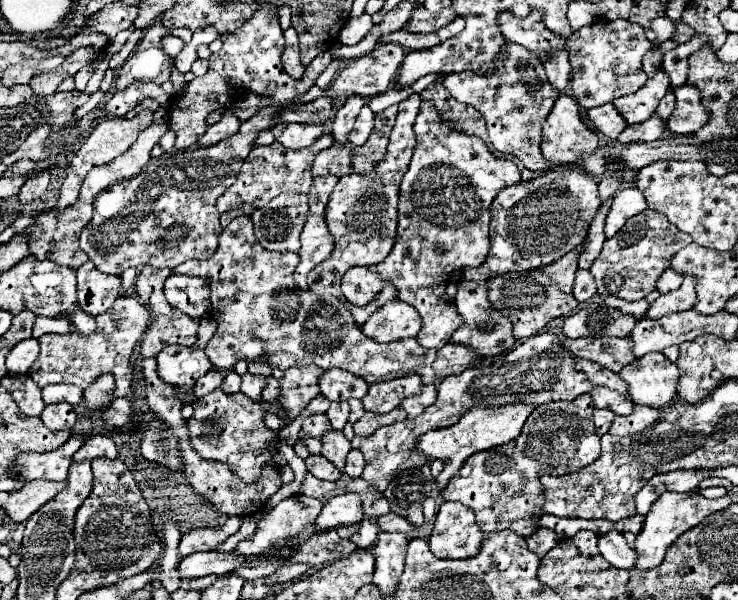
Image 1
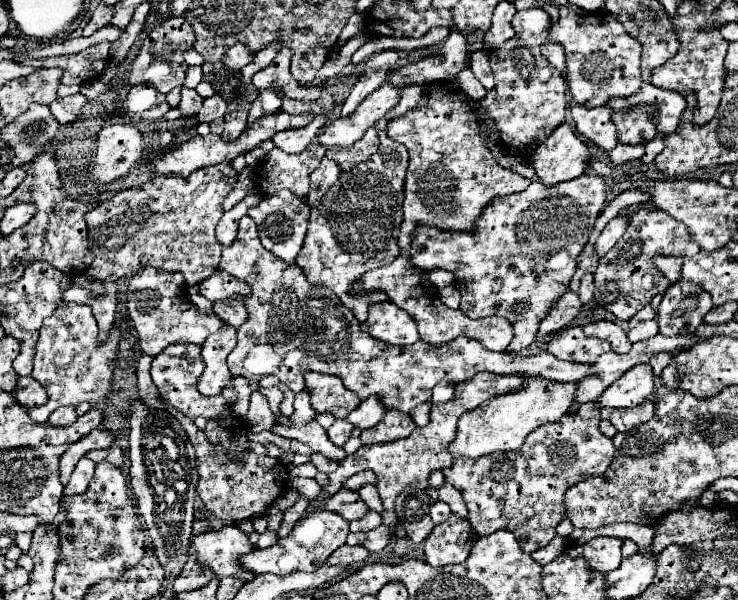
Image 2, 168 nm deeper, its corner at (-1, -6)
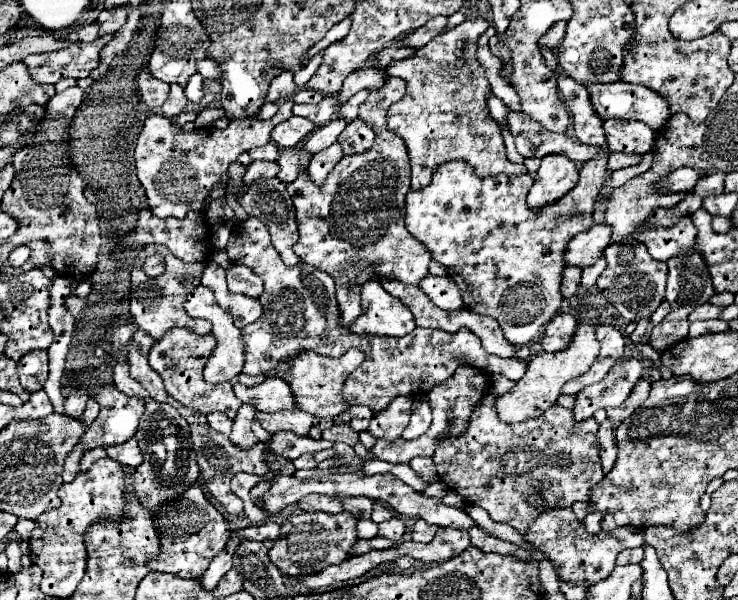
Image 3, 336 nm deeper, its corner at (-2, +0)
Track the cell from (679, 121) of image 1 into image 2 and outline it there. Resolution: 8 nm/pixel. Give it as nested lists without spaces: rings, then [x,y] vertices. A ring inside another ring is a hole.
[[[643,84],[639,94],[631,94],[627,98],[613,98],[611,102],[607,102],[611,110],[629,110],[631,106],[639,106],[639,104],[653,104],[655,110],[659,110],[659,114],[655,114],[657,132],[667,136],[675,132],[687,102],[679,92],[661,90],[653,84]]]

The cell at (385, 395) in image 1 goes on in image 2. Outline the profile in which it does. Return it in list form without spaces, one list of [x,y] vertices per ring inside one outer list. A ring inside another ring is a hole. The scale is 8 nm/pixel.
[[[371,396],[371,398],[363,400],[363,402],[359,404],[359,408],[355,408],[355,410],[347,416],[347,420],[349,420],[353,426],[357,426],[357,428],[367,430],[367,428],[375,426],[375,422],[379,422],[383,414],[385,414],[383,402],[381,402],[377,396]]]

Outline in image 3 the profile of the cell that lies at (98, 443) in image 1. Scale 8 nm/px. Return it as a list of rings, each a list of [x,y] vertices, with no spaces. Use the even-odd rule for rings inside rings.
[[[130,438],[130,440],[126,440],[122,444],[116,444],[116,446],[106,446],[104,450],[112,460],[120,462],[122,466],[136,468],[140,464],[140,460],[142,460],[142,454],[140,454],[140,448],[136,444],[136,438]]]

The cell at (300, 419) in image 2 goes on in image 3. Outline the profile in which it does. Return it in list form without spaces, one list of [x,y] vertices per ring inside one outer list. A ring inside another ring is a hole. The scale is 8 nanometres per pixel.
[[[266,378],[260,386],[246,388],[242,384],[234,384],[234,394],[248,404],[254,404],[258,412],[296,412],[296,396],[288,382],[280,378]]]

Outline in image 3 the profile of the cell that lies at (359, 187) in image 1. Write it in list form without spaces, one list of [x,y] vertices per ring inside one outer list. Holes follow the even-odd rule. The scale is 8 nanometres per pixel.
[[[388,78],[386,84],[380,90],[372,92],[372,96],[368,96],[368,100],[360,106],[362,120],[372,124],[375,133],[374,146],[368,152],[344,156],[328,174],[322,186],[312,184],[306,172],[300,172],[300,176],[288,184],[288,192],[294,200],[296,220],[300,230],[300,240],[294,244],[294,252],[300,256],[304,264],[324,270],[334,278],[336,300],[340,306],[340,316],[344,326],[350,326],[360,316],[360,292],[368,280],[398,280],[402,284],[420,284],[420,280],[428,276],[430,256],[424,244],[416,242],[416,238],[412,238],[404,226],[404,208],[406,208],[404,198],[410,188],[410,164],[408,164],[406,144],[386,126],[389,107],[375,107],[376,104],[370,104],[370,100],[400,100],[404,92],[406,92],[406,82],[402,78]]]

